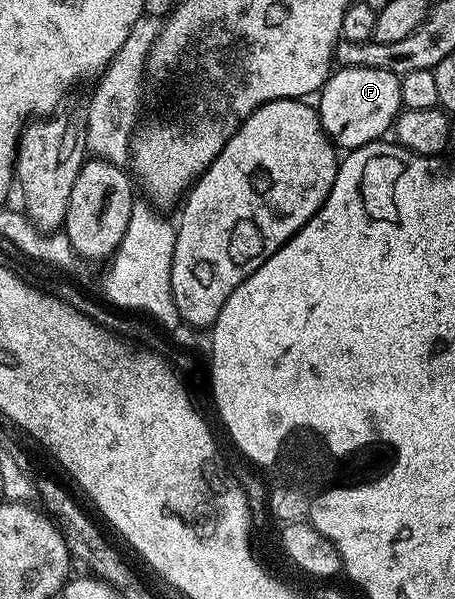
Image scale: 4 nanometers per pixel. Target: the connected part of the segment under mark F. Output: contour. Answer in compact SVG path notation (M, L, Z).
M366 66L337 67L320 88L318 98L320 121L332 143L340 150L361 148L387 137L402 111L400 77L390 70Z

